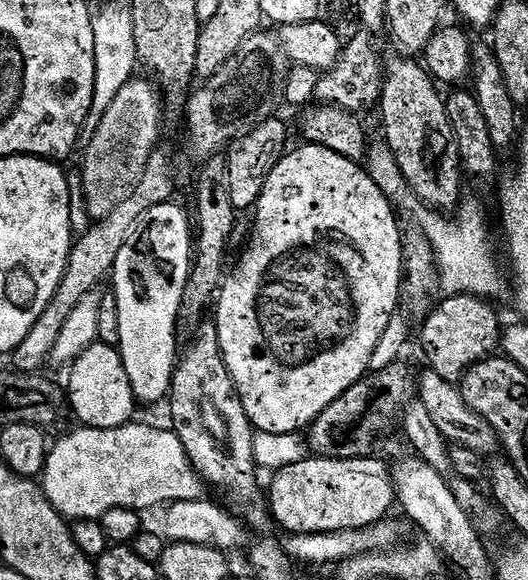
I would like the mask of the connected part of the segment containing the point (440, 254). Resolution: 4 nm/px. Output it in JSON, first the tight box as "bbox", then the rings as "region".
{"bbox":[417,200,502,297],"region":[[[476,200],[459,202],[453,212],[454,221],[446,224],[439,212],[423,210],[417,230],[429,241],[434,250],[434,266],[438,268],[438,286],[446,295],[465,293],[494,297],[502,287],[498,276],[498,263],[494,260],[494,247],[490,244],[490,231],[486,228],[486,215]]]}

